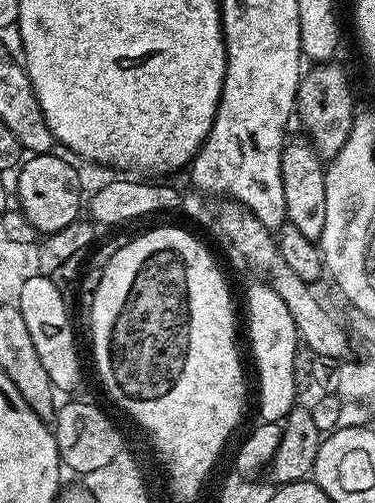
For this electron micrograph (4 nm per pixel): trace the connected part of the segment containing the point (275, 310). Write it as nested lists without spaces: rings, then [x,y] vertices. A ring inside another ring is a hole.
[[[263,281],[248,290],[248,338],[256,357],[256,374],[260,377],[260,418],[266,422],[280,422],[297,405],[298,393],[294,384],[294,356],[298,335],[290,308],[282,304],[282,296]]]

